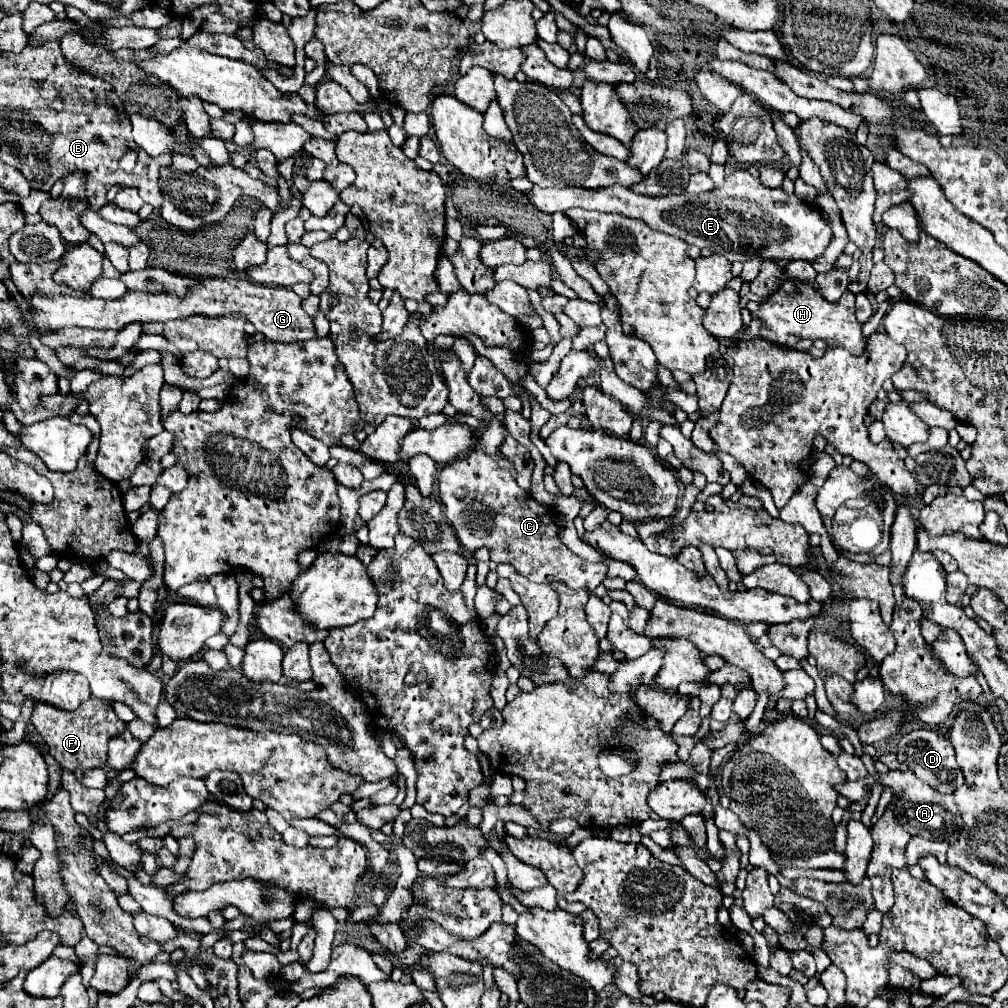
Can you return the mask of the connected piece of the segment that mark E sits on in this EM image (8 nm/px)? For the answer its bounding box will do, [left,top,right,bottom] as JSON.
[527,173,833,263]

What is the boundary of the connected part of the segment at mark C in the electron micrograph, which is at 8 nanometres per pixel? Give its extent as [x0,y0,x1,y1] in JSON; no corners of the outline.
[439,357,605,591]

